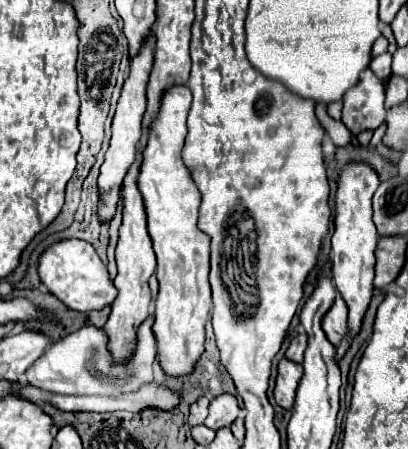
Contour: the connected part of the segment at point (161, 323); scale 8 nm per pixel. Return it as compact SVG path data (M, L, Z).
M174 86L162 98L158 118L150 128L150 140L144 150L142 168L138 174L138 188L144 196L148 214L148 232L154 240L154 252L158 258L158 296L154 302L152 332L158 348L158 366L168 376L186 376L194 372L198 358L204 352L206 320L210 314L210 238L198 230L200 192L188 168L182 162L182 146L187 134L186 120L192 94L188 86Z

